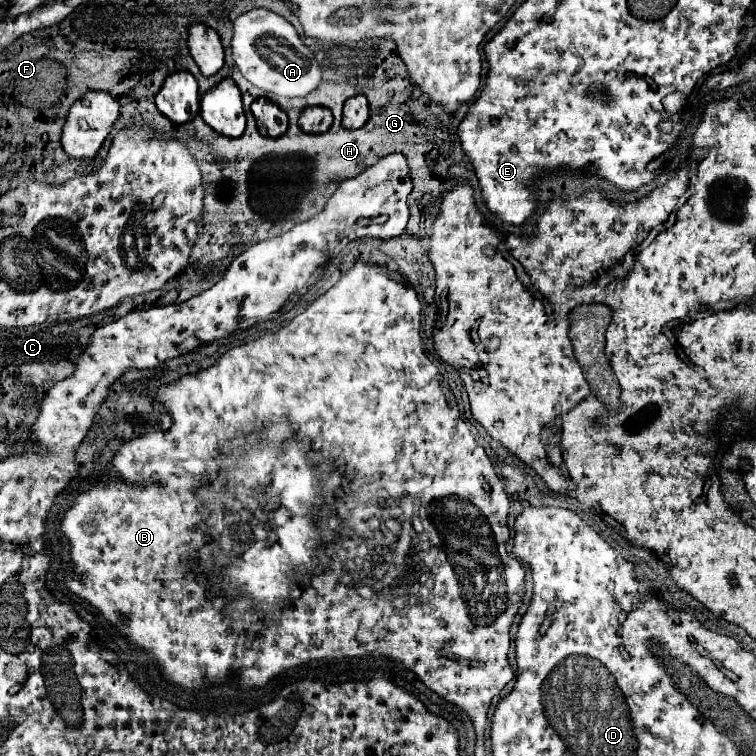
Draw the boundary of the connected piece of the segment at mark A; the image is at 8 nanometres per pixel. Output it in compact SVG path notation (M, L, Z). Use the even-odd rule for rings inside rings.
M254 7L236 17L232 35L232 57L240 73L250 83L266 93L274 93L280 97L306 97L312 89L318 87L322 77L322 69L316 63L314 53L296 35L296 29L284 17L264 7Z

